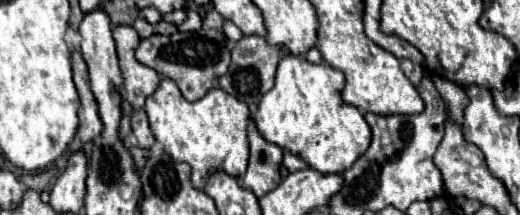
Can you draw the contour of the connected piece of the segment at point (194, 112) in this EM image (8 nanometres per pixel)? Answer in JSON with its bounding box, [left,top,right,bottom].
[145,79,251,189]

